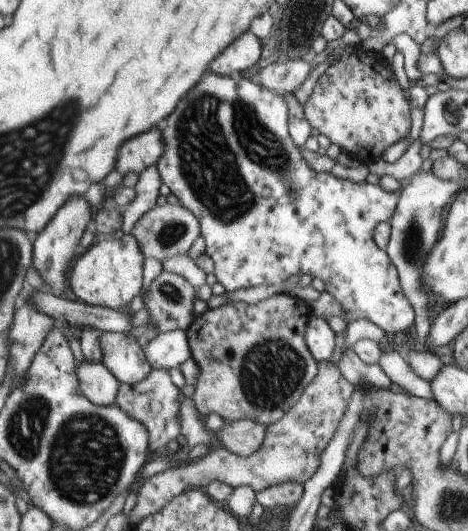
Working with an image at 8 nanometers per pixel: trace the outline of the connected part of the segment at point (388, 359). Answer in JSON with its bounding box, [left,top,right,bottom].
[377,343,432,400]

